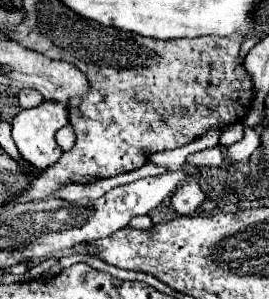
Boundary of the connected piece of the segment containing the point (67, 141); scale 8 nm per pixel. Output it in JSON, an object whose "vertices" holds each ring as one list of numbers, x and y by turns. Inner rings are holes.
{"vertices":[[67,124,67,126,63,126,57,134,57,144,67,152,71,146,73,146,73,142,75,142,75,132,73,132,73,126,71,124]]}

